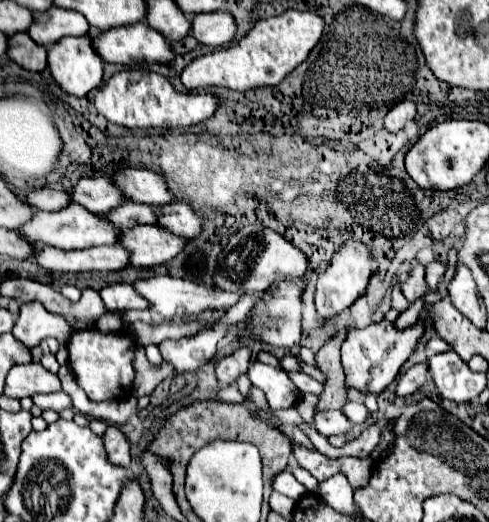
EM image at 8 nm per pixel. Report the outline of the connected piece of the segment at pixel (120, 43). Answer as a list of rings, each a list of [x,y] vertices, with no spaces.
[[[134,23],[128,27],[116,27],[94,37],[94,49],[104,61],[130,65],[136,61],[146,63],[172,63],[174,49],[172,45],[150,31],[146,23]]]

